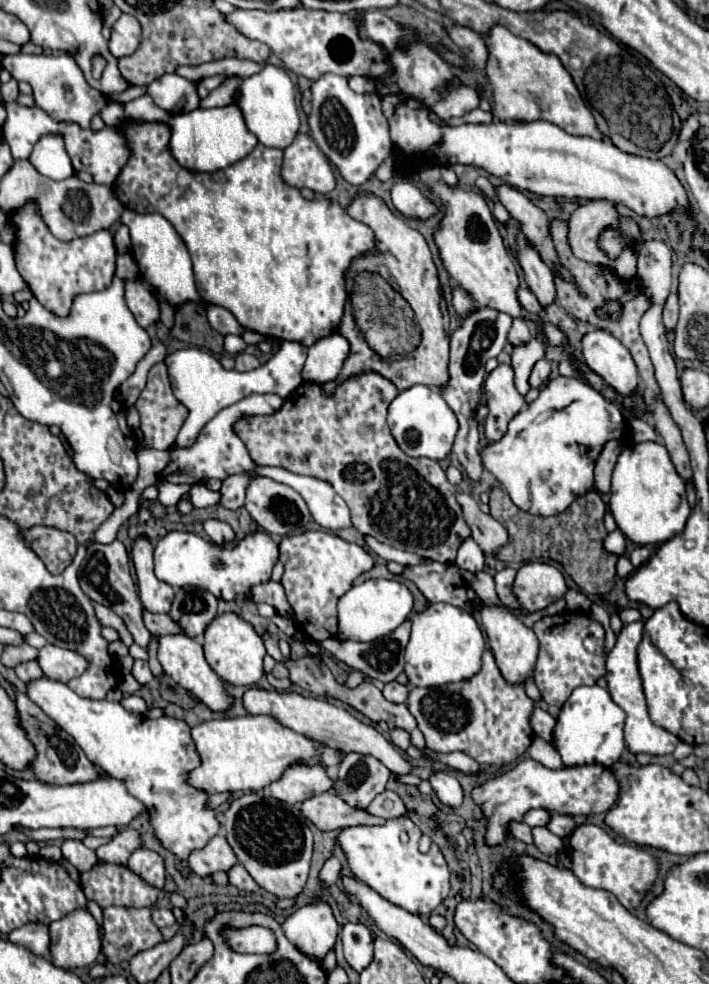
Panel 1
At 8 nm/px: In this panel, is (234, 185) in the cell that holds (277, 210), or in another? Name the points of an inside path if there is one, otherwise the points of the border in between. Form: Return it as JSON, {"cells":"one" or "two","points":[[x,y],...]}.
{"cells":"one","points":[[255,198]]}

